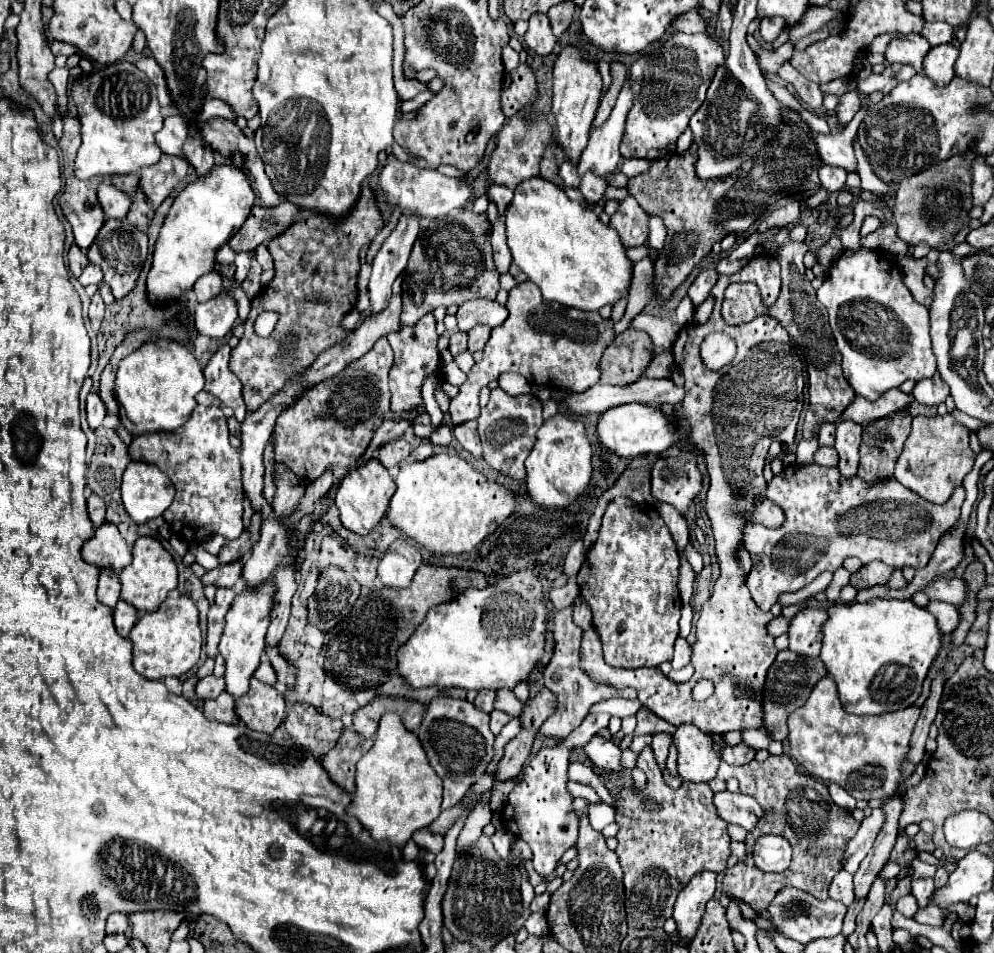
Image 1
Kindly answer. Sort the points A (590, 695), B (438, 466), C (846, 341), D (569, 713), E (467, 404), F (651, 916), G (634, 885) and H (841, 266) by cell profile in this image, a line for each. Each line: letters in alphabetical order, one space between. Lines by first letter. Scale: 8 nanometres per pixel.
A D
B
C H
E
F G

